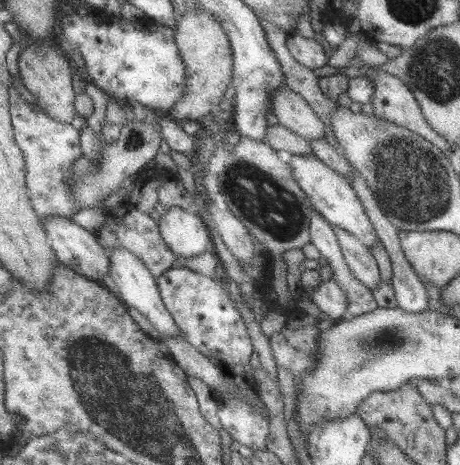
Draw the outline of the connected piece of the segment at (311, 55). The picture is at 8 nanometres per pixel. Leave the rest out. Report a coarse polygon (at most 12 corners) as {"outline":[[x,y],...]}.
{"outline":[[288,33],[285,45],[301,66],[327,65],[324,48],[313,38]]}

